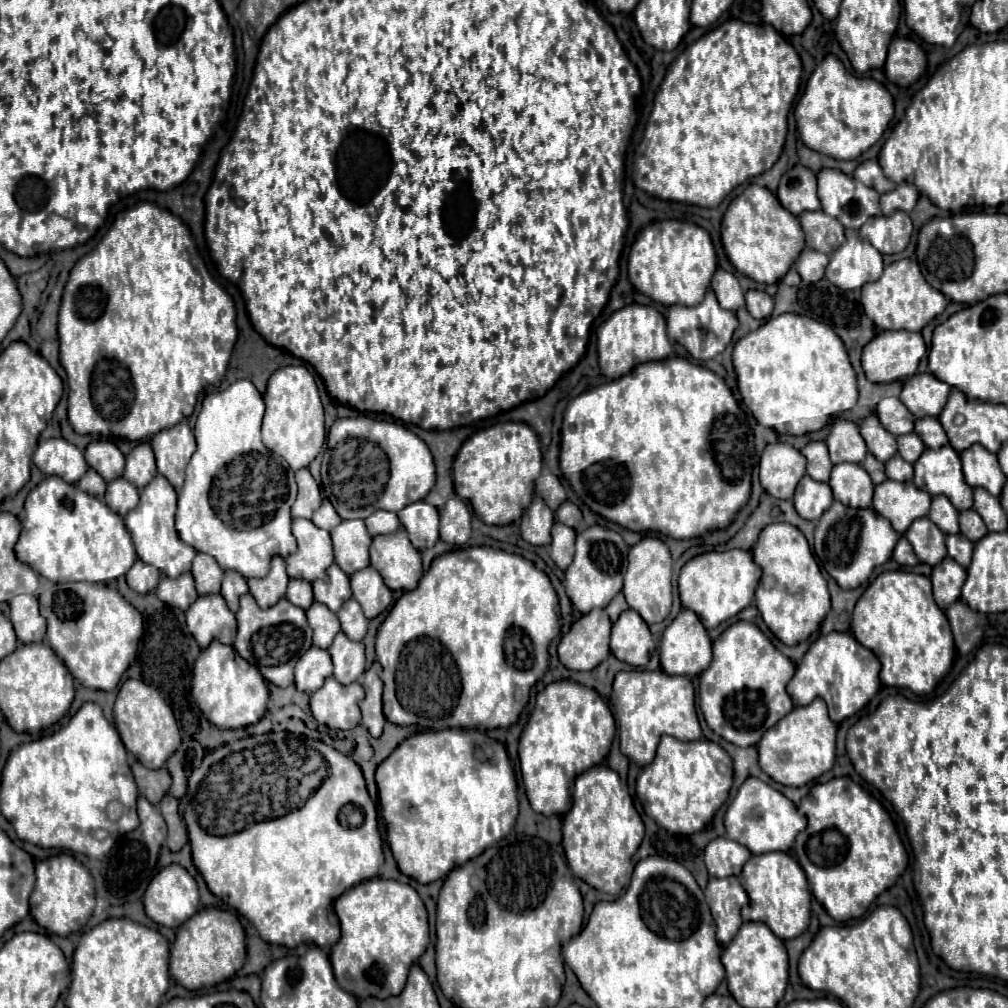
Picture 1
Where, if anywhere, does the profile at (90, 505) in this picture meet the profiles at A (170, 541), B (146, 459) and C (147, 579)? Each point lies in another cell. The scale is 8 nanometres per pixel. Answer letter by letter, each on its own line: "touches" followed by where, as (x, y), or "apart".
A: touches (130, 537)
B: apart
C: touches (130, 566)

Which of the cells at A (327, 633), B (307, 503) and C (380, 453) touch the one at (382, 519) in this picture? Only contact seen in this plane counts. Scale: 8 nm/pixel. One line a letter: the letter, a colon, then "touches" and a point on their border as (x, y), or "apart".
A: apart
B: apart
C: touches (383, 510)

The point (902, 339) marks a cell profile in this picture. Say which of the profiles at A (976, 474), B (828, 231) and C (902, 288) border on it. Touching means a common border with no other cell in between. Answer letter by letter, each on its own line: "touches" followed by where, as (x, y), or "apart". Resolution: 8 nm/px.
A: apart
B: apart
C: touches (898, 330)

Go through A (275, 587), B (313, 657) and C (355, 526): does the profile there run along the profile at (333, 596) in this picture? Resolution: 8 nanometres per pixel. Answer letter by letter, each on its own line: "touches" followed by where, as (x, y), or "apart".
A: apart
B: apart
C: touches (341, 569)

